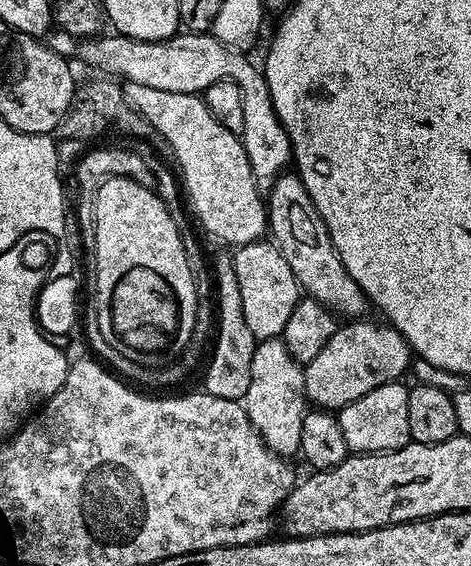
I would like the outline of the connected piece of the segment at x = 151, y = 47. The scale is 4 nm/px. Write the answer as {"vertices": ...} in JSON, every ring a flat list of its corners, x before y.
{"vertices":[[55,28,46,35,45,41,50,50,57,52,63,58,71,60,74,59,73,56,76,54,85,65,99,70,95,72,106,72,119,80,146,84,148,88,161,88,161,92,202,95,207,86,213,84,218,78,231,78,233,84,237,84,237,88,241,88,241,96,245,104,245,128,241,137,245,152,249,156,249,168,253,168,253,180,259,185,260,191,270,191,271,185,279,179,279,175,292,165,291,141,271,103,267,77,264,76,262,69,256,63,254,66,247,59,248,55,244,51,227,46,221,40,215,38,215,35,211,32,176,32,164,42,142,42,136,38,124,38,122,36,107,37,96,36,80,40,74,38,69,32]]}

